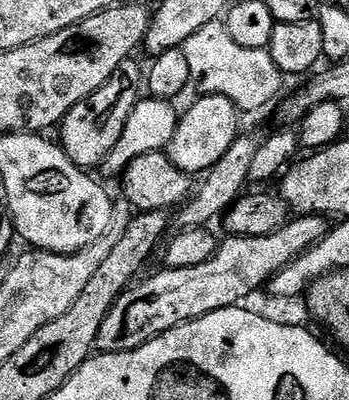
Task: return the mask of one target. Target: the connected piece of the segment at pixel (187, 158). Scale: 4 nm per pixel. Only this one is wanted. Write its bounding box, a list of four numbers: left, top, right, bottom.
[166,94,242,176]

